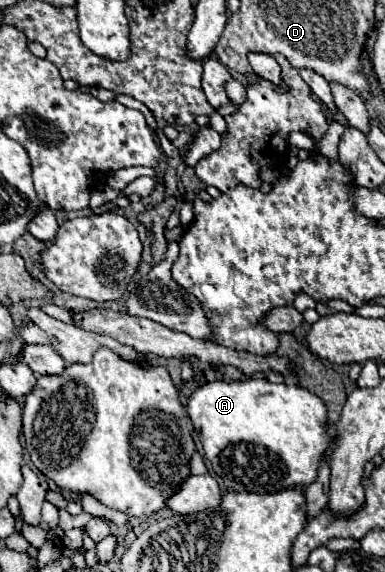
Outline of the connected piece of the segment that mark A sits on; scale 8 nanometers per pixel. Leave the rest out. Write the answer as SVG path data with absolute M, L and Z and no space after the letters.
M260 377L246 381L210 381L192 391L186 403L188 417L200 435L204 459L232 491L276 493L288 487L306 487L316 479L318 461L326 455L330 435L326 407L314 393L294 383L270 383Z

